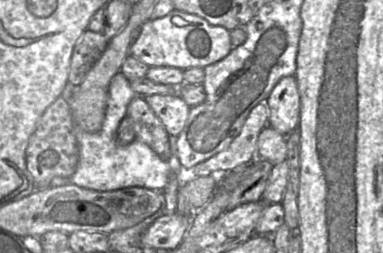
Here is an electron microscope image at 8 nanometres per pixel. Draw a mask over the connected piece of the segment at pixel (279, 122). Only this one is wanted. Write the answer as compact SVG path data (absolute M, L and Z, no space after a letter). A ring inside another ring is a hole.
M295 76L282 78L266 99L269 108L268 125L288 136L299 126L300 97Z

